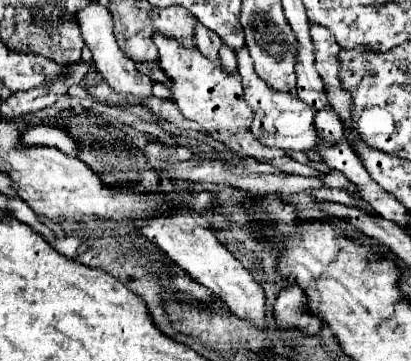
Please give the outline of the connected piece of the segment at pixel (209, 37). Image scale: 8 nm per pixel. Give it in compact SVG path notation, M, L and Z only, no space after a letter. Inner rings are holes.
M198 23L196 25L196 41L198 41L198 49L204 57L208 57L210 61L218 59L218 49L222 45L222 39L214 31L210 31L208 27Z

